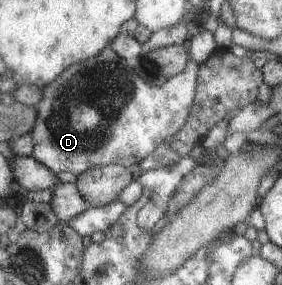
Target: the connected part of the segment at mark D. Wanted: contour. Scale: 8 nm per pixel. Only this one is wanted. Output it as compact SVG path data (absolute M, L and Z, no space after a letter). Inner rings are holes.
M112 45L106 47L95 58L71 66L55 82L42 89L44 95L37 105L39 117L36 129L32 131L36 141L33 157L57 173L71 171L77 176L99 166L123 164L129 168L135 163L140 164L166 139L175 137L188 125L196 105L201 68L199 62L192 60L183 73L172 77L165 85L156 86L143 79L131 61L121 57Z

